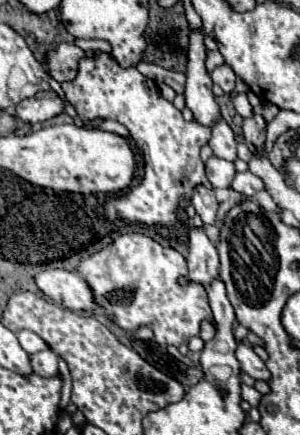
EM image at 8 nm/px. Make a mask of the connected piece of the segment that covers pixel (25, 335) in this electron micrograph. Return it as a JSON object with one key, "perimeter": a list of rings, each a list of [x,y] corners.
{"perimeter":[[[21,330],[17,332],[17,338],[19,338],[19,344],[29,352],[29,354],[35,354],[35,352],[41,352],[41,350],[47,350],[49,346],[45,344],[43,338],[39,338],[37,334],[33,334],[31,330]]]}

